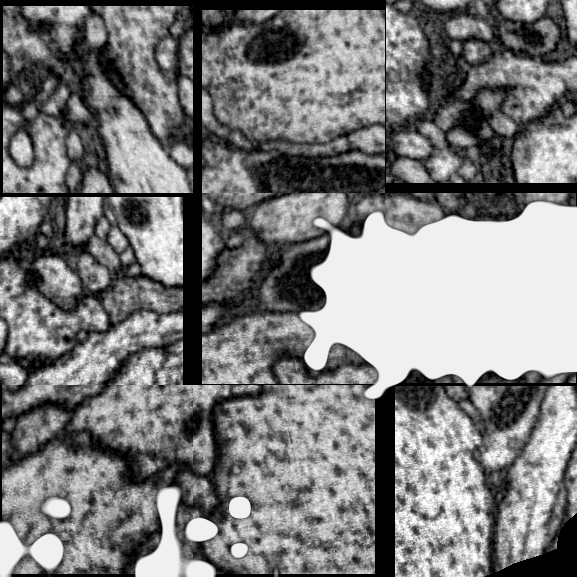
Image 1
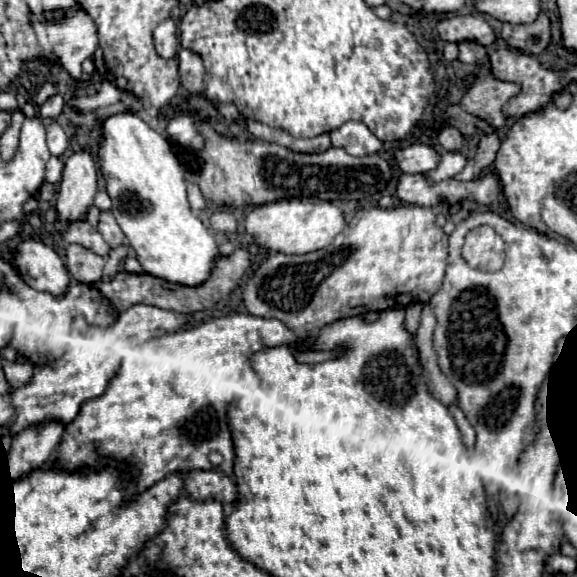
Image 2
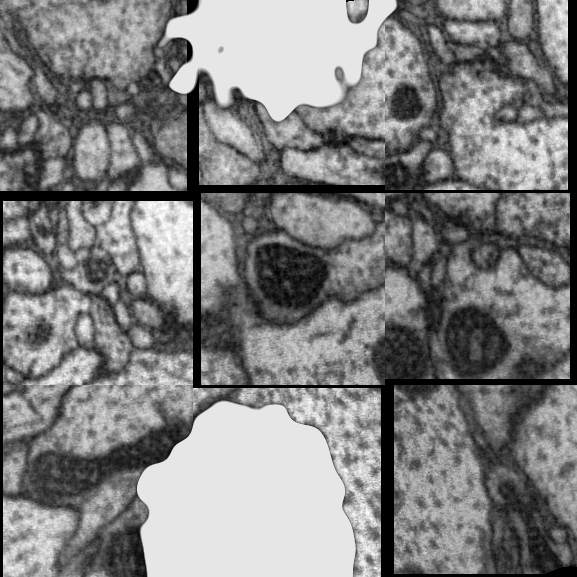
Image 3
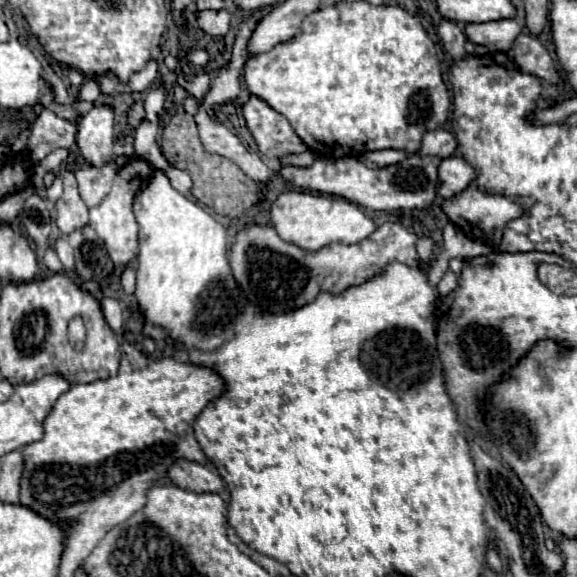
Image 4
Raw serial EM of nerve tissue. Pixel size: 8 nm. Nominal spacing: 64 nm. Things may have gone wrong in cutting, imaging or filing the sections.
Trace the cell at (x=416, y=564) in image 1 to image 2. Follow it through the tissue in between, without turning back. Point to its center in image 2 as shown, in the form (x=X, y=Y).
(x=352, y=482)

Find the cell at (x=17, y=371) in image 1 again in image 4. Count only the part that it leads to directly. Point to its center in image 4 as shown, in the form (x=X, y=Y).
(x=1, y=392)

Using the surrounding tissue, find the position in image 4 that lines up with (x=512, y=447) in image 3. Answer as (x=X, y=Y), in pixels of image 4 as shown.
(x=508, y=450)

